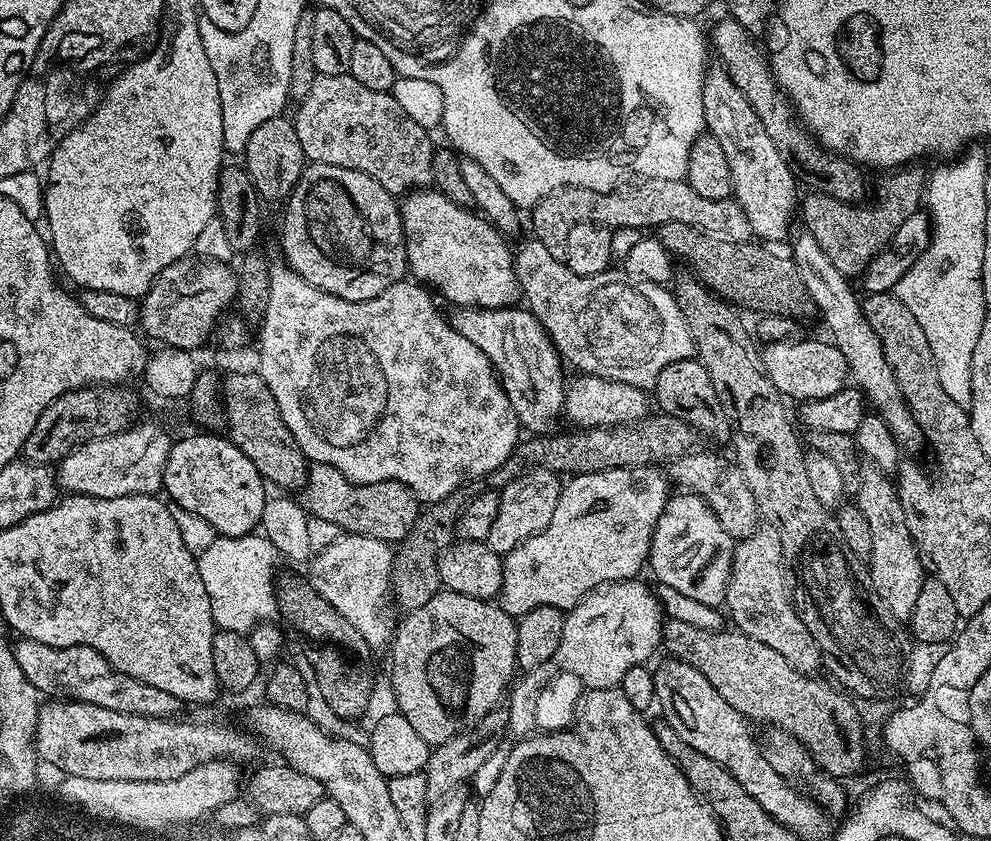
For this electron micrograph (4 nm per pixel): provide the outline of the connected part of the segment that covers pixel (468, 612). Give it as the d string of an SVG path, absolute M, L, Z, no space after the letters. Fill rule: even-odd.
M441 590L438 594L434 594L434 598L430 598L430 602L426 602L426 606L407 613L403 618L405 620L402 620L399 627L395 629L394 639L390 645L390 653L392 652L392 692L396 695L397 704L395 704L395 707L400 715L406 718L406 722L410 722L410 726L414 726L414 730L418 730L418 734L422 734L422 738L428 745L445 744L446 741L455 736L463 735L468 729L475 728L488 714L501 707L503 700L500 699L503 698L508 683L510 683L509 688L513 683L512 675L518 672L516 662L516 620L509 612L504 611L499 603L470 598L466 594L458 594L447 590Z

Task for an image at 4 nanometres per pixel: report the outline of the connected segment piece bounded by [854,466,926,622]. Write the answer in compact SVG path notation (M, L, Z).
M864 466L860 469L860 481L854 496L856 508L862 510L866 523L870 525L870 558L866 564L876 597L896 621L911 621L914 602L918 602L926 573L914 546L914 538L910 538L910 530L906 527L906 514L902 510L896 485L889 473L875 466Z

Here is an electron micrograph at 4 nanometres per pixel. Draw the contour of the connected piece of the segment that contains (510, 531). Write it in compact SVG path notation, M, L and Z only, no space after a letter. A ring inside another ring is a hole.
M533 468L531 472L514 477L506 487L499 489L498 518L494 518L494 526L486 541L490 550L507 554L526 542L526 538L534 538L534 534L544 532L550 518L554 518L561 487L562 480L557 473L545 468Z

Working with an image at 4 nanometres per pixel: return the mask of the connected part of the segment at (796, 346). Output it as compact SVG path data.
M805 338L793 344L782 342L781 344L763 345L764 369L770 382L774 382L774 386L780 391L781 396L789 401L803 402L830 398L832 394L840 392L842 387L840 372L847 373L849 371L848 360L842 354L842 350L836 348L835 344L827 339L824 340Z

